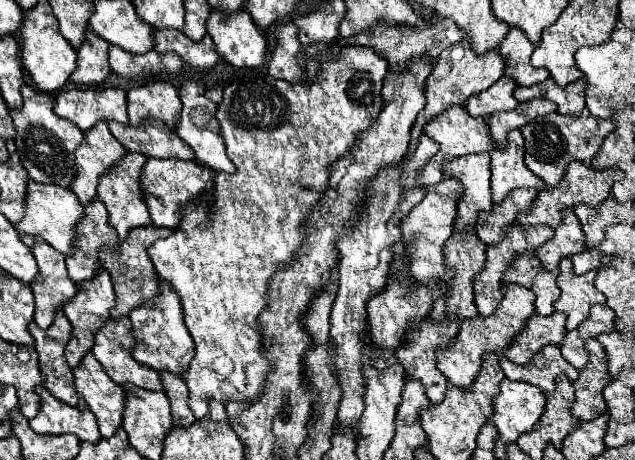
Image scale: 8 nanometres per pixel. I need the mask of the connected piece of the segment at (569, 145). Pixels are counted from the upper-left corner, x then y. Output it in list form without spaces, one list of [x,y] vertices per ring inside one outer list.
[[[558,112],[534,118],[534,122],[528,122],[522,128],[524,140],[526,140],[526,166],[542,178],[550,188],[558,186],[560,180],[566,174],[566,168],[570,162],[584,162],[590,166],[592,158],[600,150],[604,138],[616,130],[614,120],[596,120],[592,116],[562,116]]]

